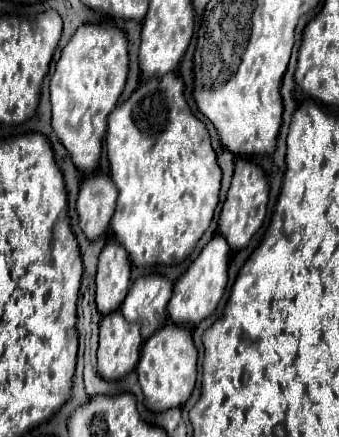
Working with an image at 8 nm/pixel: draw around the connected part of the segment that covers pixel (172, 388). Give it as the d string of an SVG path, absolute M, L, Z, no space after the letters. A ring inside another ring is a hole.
M169 323L167 327L155 331L155 335L151 335L147 343L143 343L137 373L147 409L167 411L173 407L181 407L189 399L197 377L197 349L191 339L191 329Z

